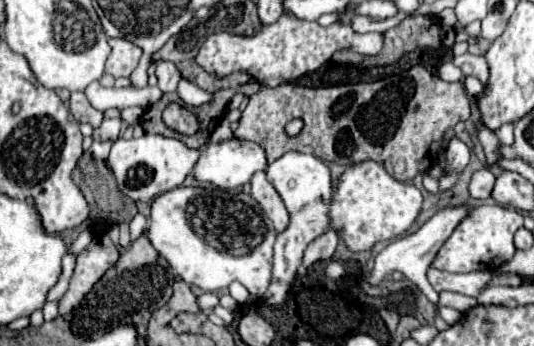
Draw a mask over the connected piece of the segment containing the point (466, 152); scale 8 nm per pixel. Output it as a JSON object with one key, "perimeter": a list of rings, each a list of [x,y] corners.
{"perimeter":[[[453,137],[447,145],[447,169],[445,169],[445,175],[441,177],[441,183],[439,183],[441,191],[455,185],[459,173],[469,163],[469,157],[471,157],[471,147],[465,141],[461,141],[459,137]]]}

